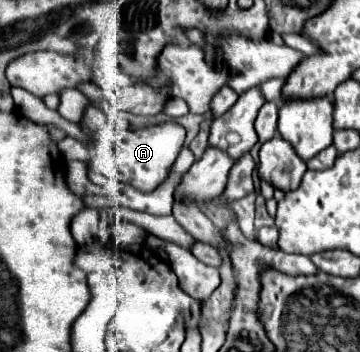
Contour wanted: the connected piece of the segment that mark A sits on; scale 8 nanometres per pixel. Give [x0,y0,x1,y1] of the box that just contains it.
[114,121,186,193]

